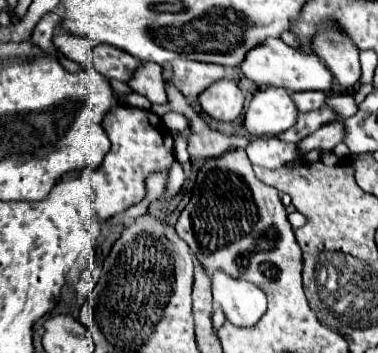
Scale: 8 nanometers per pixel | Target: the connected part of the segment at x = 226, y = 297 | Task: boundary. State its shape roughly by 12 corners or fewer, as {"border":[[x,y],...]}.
{"border":[[215,270],[213,300],[229,322],[253,326],[267,310],[253,282]]}

